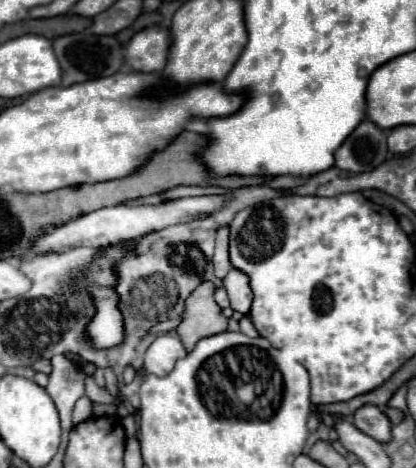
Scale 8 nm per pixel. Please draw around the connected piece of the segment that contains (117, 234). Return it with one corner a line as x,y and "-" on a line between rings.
206,195
206,197
186,197
186,199
176,199
176,201
168,201
168,203
160,203
160,205
116,205
116,207
104,207
98,209
94,213
82,215
58,229
54,229
52,233
44,235
42,239
38,239
34,243
34,247
30,249
30,253
64,253
72,247
106,247
106,245
114,245
114,243
122,243
122,241
130,241
136,237
142,237
146,233
152,231
160,231
164,227
170,225
178,225
178,223
186,223
186,221
194,221
194,219
202,219
206,215
210,215
212,211
220,209
222,205
222,195

